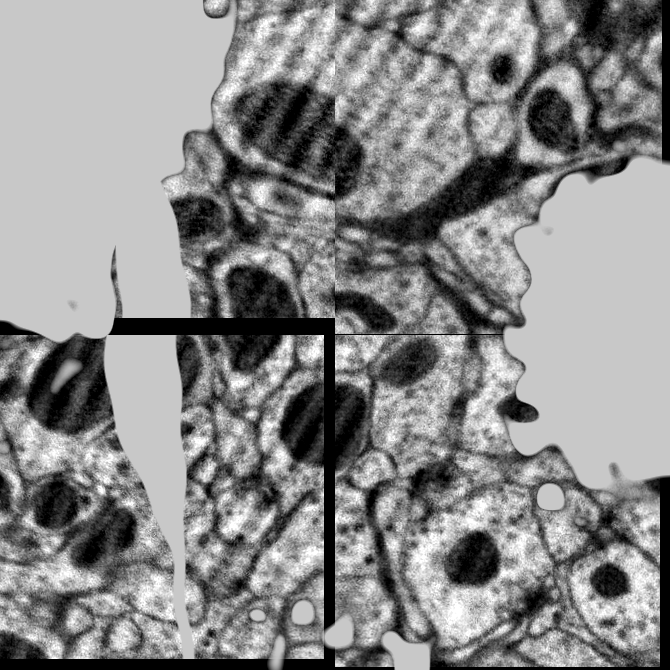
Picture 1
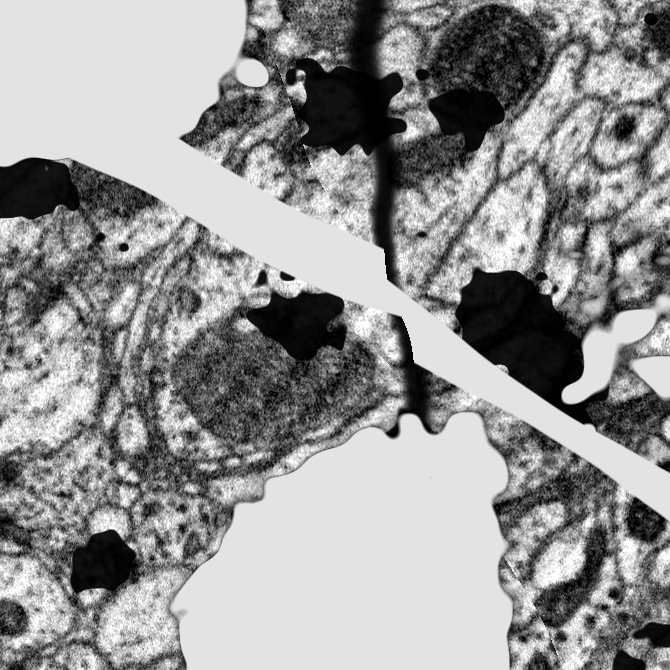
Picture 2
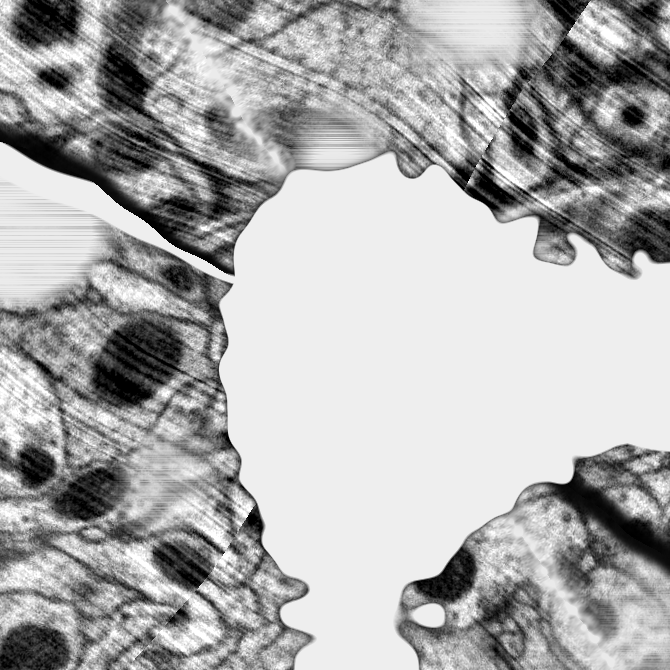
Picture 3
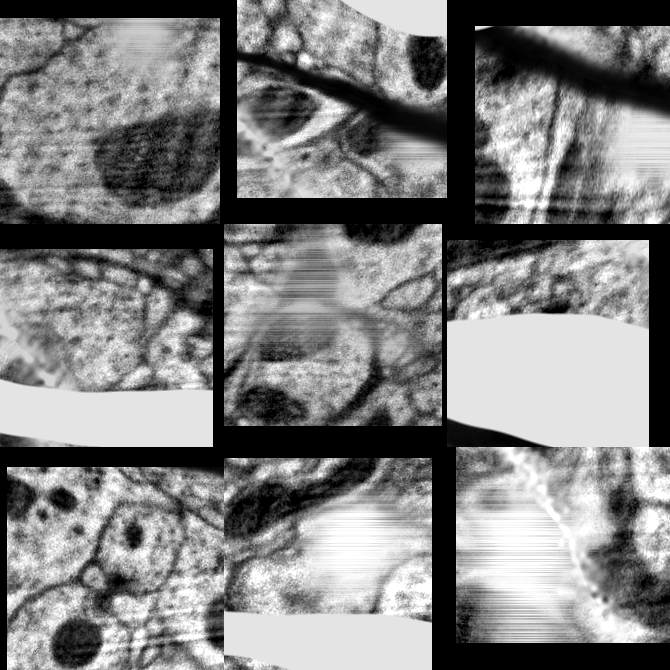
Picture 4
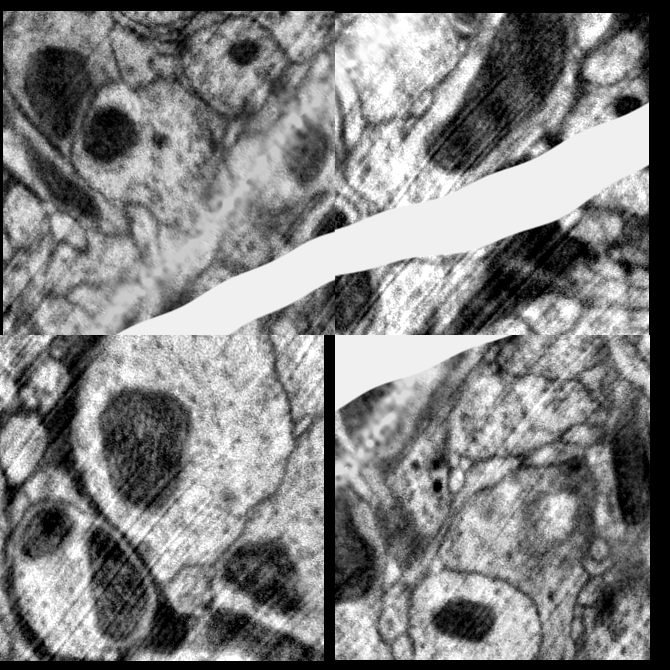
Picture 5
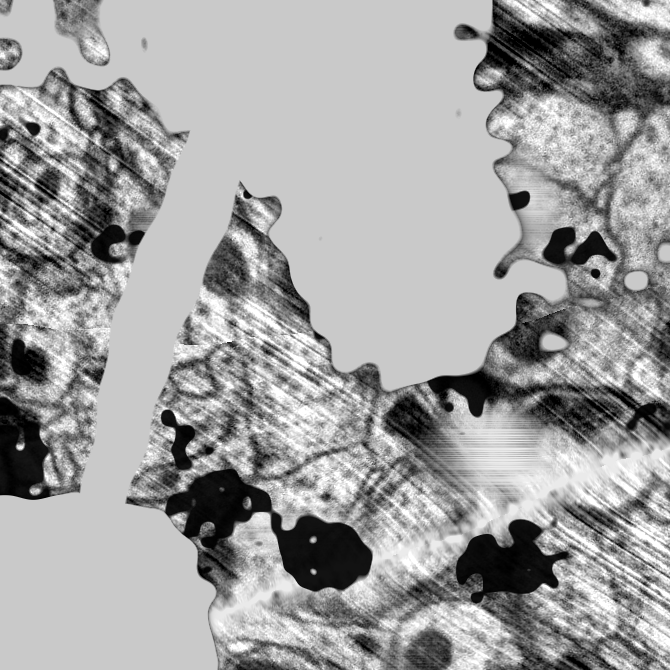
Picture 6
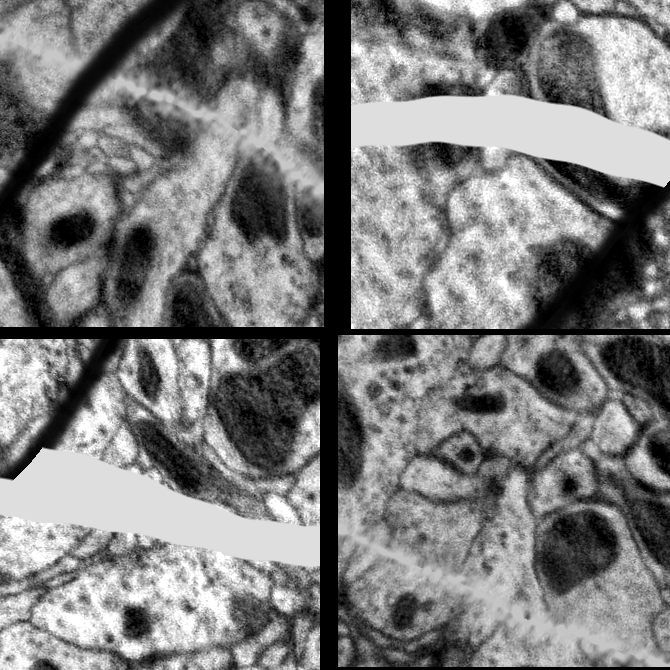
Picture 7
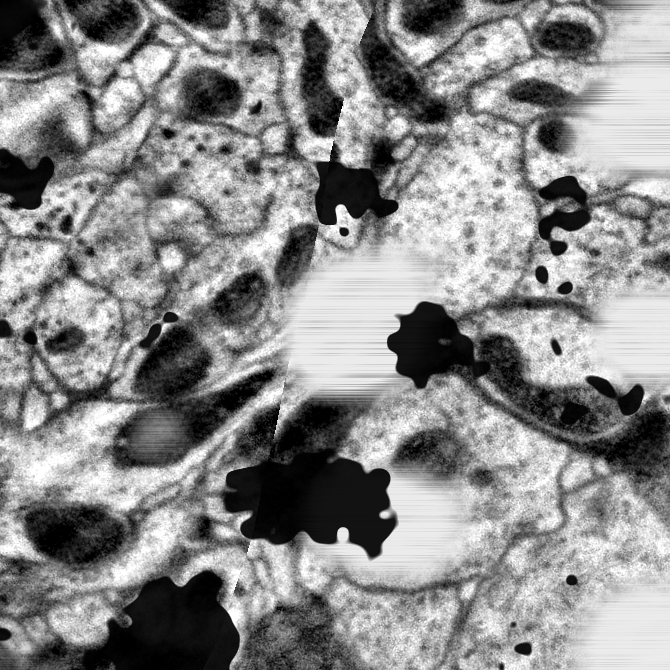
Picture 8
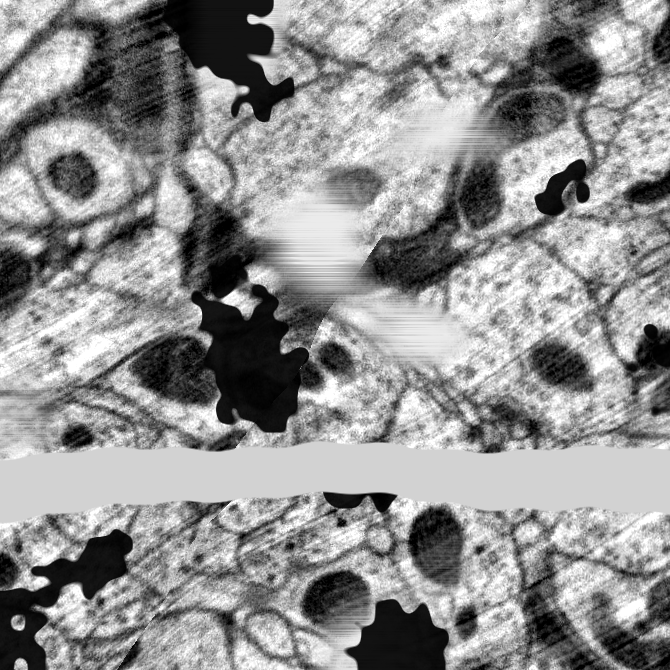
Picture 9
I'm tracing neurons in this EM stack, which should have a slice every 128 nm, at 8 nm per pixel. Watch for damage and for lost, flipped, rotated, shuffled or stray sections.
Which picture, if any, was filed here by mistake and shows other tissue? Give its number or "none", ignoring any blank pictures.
2

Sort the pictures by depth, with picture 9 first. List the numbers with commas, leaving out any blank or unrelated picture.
9, 8, 7, 6, 5, 4, 3, 1

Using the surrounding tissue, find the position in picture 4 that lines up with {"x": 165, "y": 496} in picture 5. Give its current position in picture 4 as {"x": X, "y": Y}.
{"x": 194, "y": 127}

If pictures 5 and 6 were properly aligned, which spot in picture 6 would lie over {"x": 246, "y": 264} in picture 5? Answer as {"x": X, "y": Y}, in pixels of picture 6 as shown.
{"x": 283, "y": 373}

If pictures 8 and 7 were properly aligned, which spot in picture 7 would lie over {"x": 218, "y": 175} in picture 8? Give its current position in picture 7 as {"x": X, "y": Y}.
{"x": 478, "y": 414}

